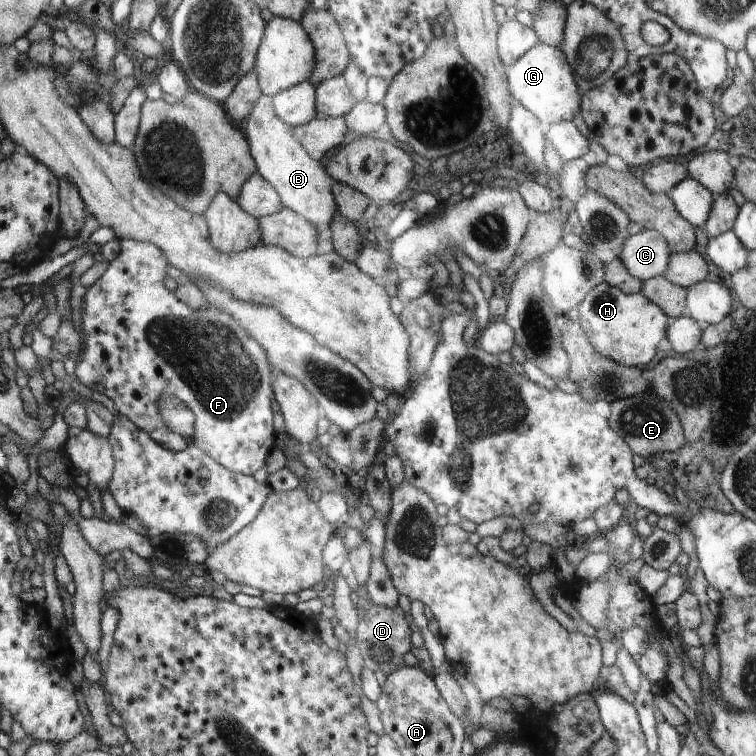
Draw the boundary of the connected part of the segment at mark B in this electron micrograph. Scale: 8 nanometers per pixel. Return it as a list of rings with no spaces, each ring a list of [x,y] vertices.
[[[261,95],[254,104],[246,126],[250,151],[257,166],[256,172],[272,186],[283,208],[292,210],[301,218],[312,222],[326,236],[337,206],[333,198],[332,178],[318,162],[310,158],[309,152],[301,146],[297,137],[293,136],[292,128],[277,118],[272,107],[273,98]]]

